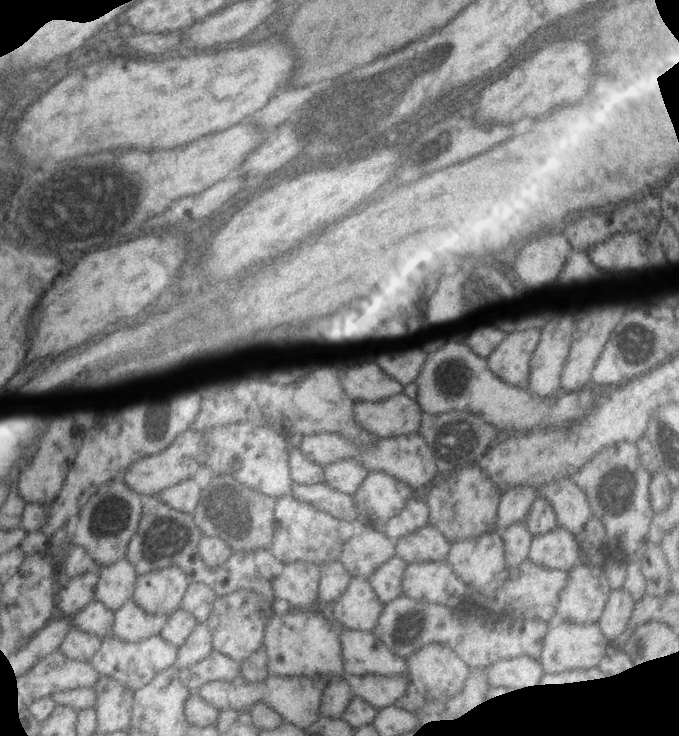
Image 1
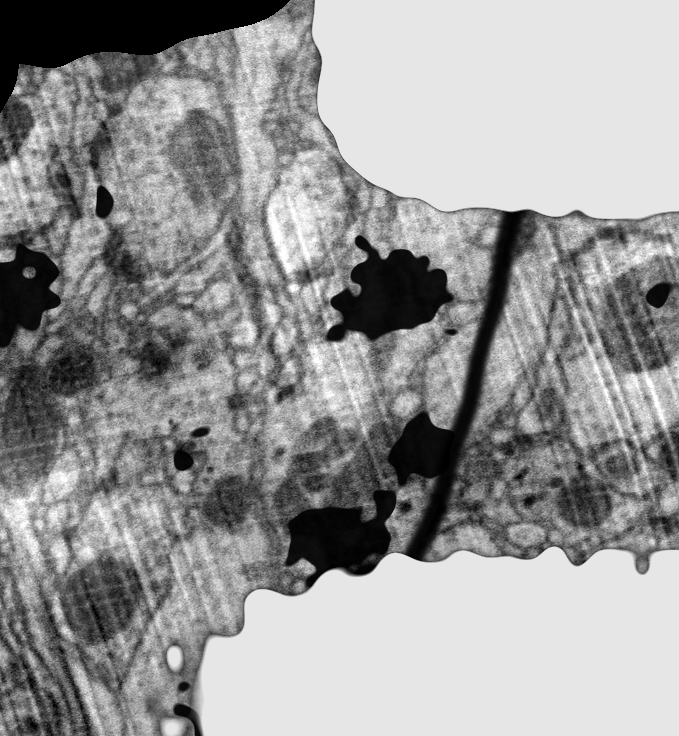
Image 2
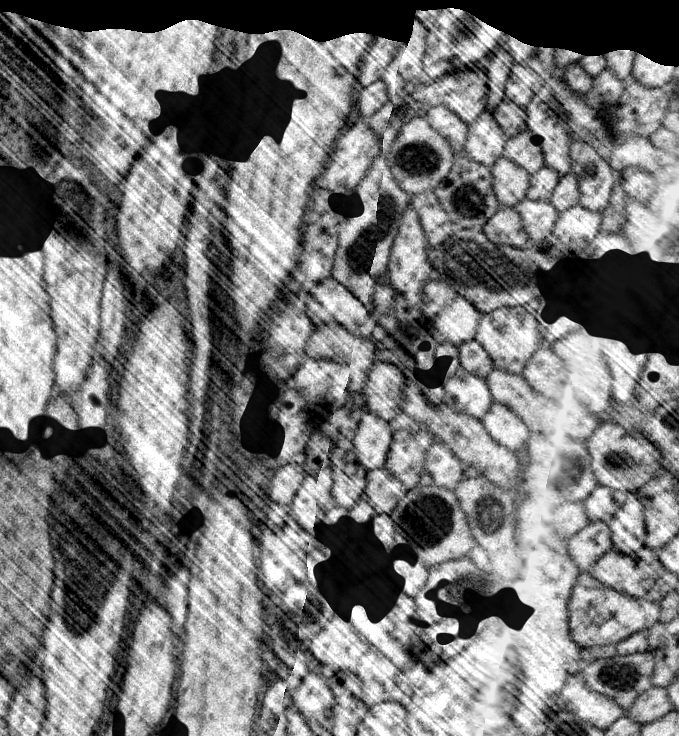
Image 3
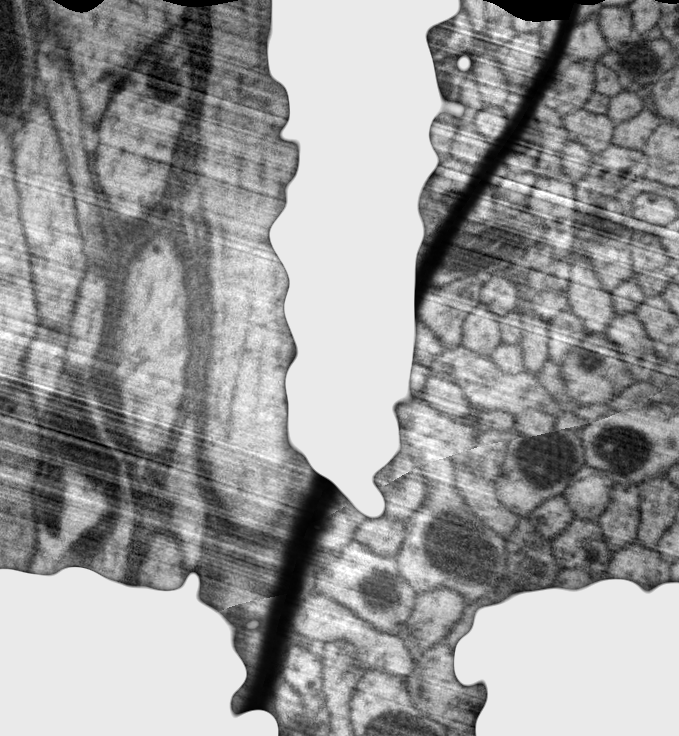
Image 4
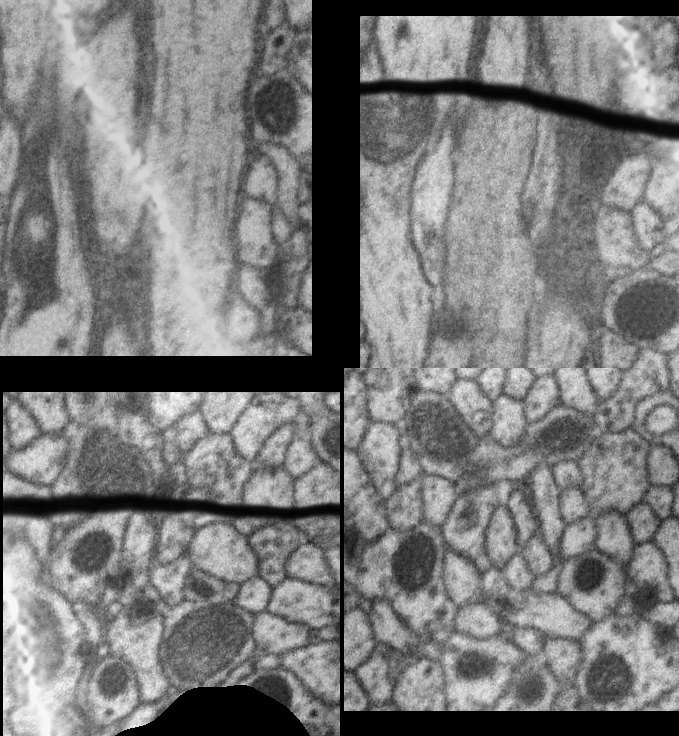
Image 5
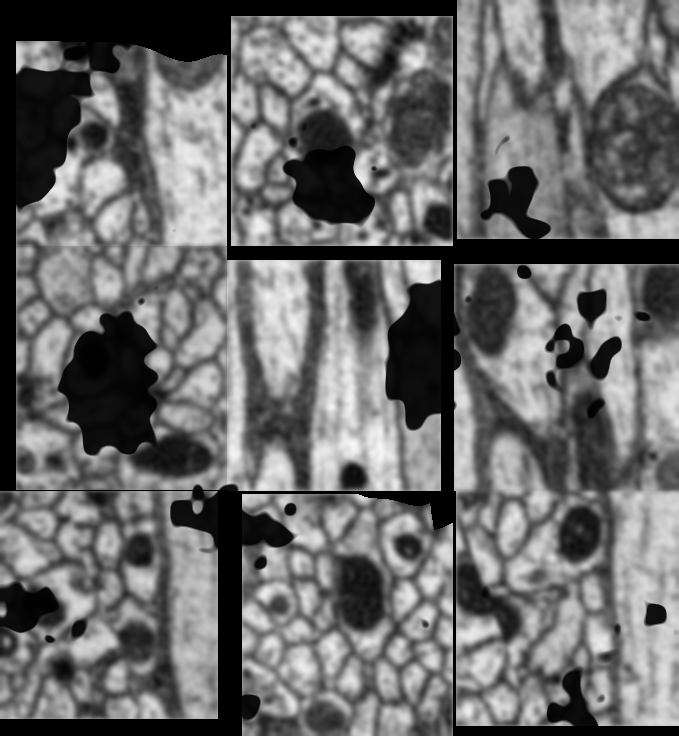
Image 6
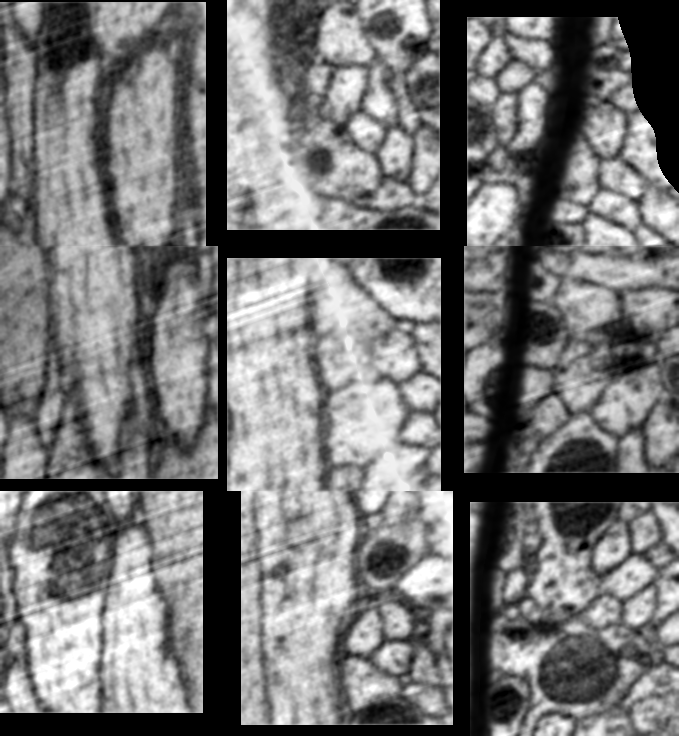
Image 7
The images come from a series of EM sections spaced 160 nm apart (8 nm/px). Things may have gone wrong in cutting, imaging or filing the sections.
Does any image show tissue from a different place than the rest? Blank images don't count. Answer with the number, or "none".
2

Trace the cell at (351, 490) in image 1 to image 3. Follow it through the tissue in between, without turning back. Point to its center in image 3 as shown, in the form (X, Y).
(471, 397)

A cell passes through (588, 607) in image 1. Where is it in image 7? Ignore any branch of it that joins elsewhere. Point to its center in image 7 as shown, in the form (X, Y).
(667, 429)

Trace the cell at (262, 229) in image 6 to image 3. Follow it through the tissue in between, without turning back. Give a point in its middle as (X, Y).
(623, 678)

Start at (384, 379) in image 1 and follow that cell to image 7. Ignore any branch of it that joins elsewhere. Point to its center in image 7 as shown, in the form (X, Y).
(424, 392)

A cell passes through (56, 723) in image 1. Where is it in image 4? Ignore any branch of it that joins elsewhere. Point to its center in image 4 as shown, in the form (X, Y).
(521, 60)

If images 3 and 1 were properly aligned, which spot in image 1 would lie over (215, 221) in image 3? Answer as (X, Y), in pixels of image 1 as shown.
(108, 363)

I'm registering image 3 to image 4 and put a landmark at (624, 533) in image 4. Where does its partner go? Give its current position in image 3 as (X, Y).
(631, 550)

